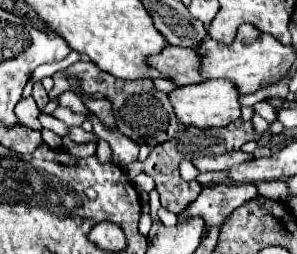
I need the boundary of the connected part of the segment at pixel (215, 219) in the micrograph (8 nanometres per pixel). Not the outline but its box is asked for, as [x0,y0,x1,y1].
[178,184,258,232]

